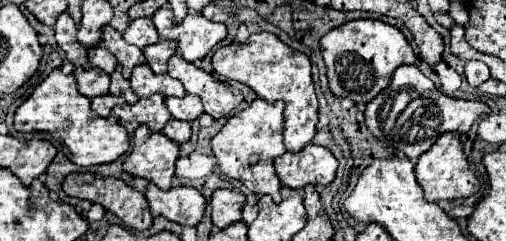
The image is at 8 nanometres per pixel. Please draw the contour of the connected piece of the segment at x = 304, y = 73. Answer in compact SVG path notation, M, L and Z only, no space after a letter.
M273 33L251 35L247 43L231 43L227 47L219 47L213 55L215 73L239 81L251 87L265 101L283 101L285 103L285 147L291 153L299 153L305 145L309 145L317 133L317 95L311 79L311 61L305 53L299 53L287 47Z

